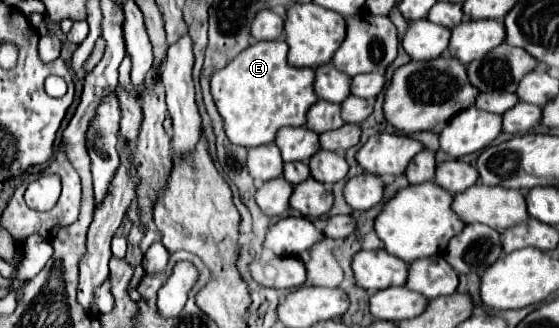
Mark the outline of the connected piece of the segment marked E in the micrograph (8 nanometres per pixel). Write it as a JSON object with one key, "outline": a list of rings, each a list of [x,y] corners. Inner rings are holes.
{"outline":[[[255,42],[235,56],[225,68],[213,72],[211,76],[211,94],[217,104],[217,110],[225,122],[225,134],[233,144],[253,148],[269,144],[275,140],[275,134],[281,126],[303,126],[305,114],[311,104],[317,102],[313,92],[313,68],[295,68],[287,62],[287,42]]]}

